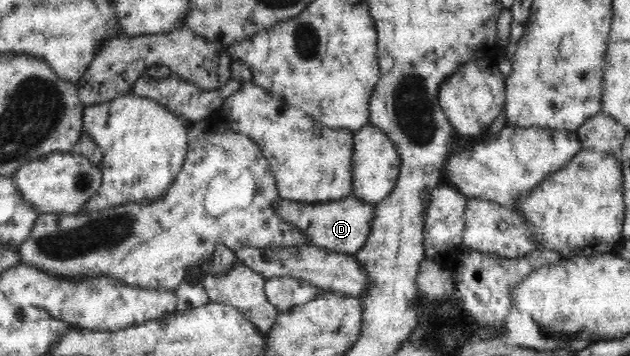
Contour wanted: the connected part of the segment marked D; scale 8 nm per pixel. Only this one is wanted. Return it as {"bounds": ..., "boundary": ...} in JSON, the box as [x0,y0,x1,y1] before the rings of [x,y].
{"bounds":[274,196,375,255],"boundary":[[[348,196],[333,202],[297,202],[294,200],[278,199],[274,203],[280,218],[288,220],[309,237],[310,243],[330,251],[356,255],[370,234],[370,225],[374,219],[375,205],[356,196]]]}

